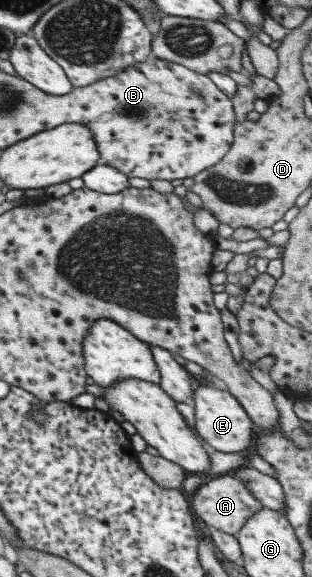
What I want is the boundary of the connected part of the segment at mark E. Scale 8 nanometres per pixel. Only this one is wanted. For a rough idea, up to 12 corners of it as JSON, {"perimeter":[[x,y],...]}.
{"perimeter":[[192,390],[195,433],[221,453],[252,444],[257,429],[227,390]]}

